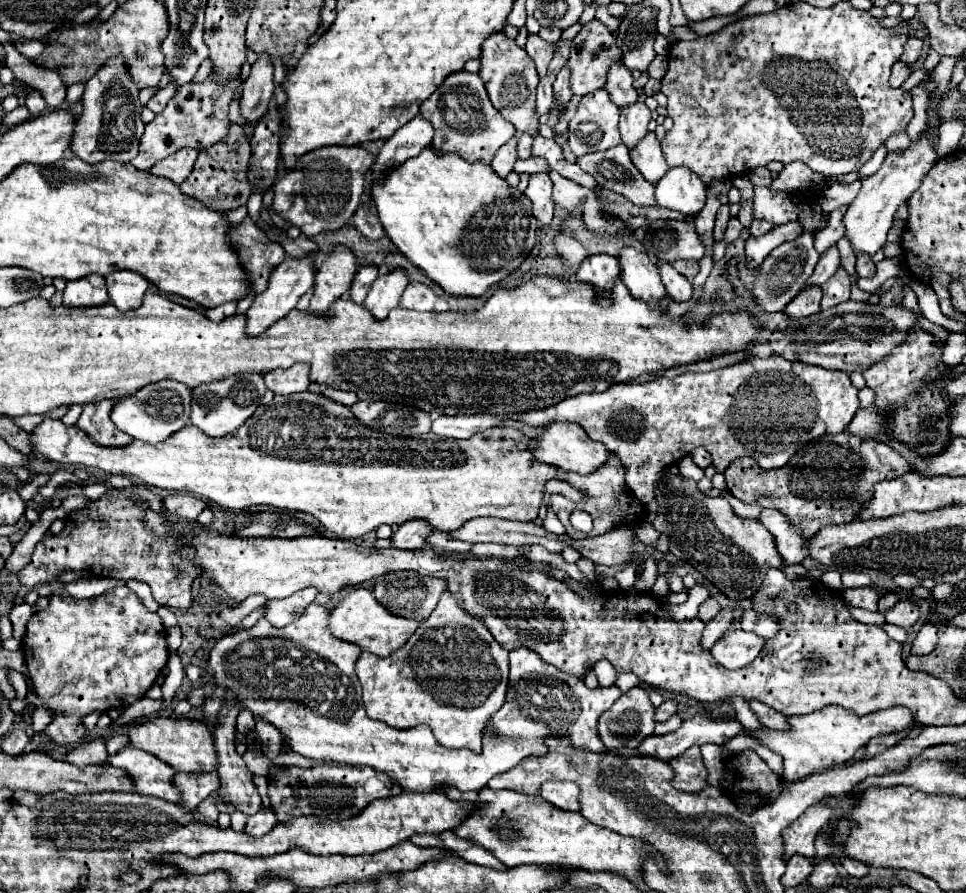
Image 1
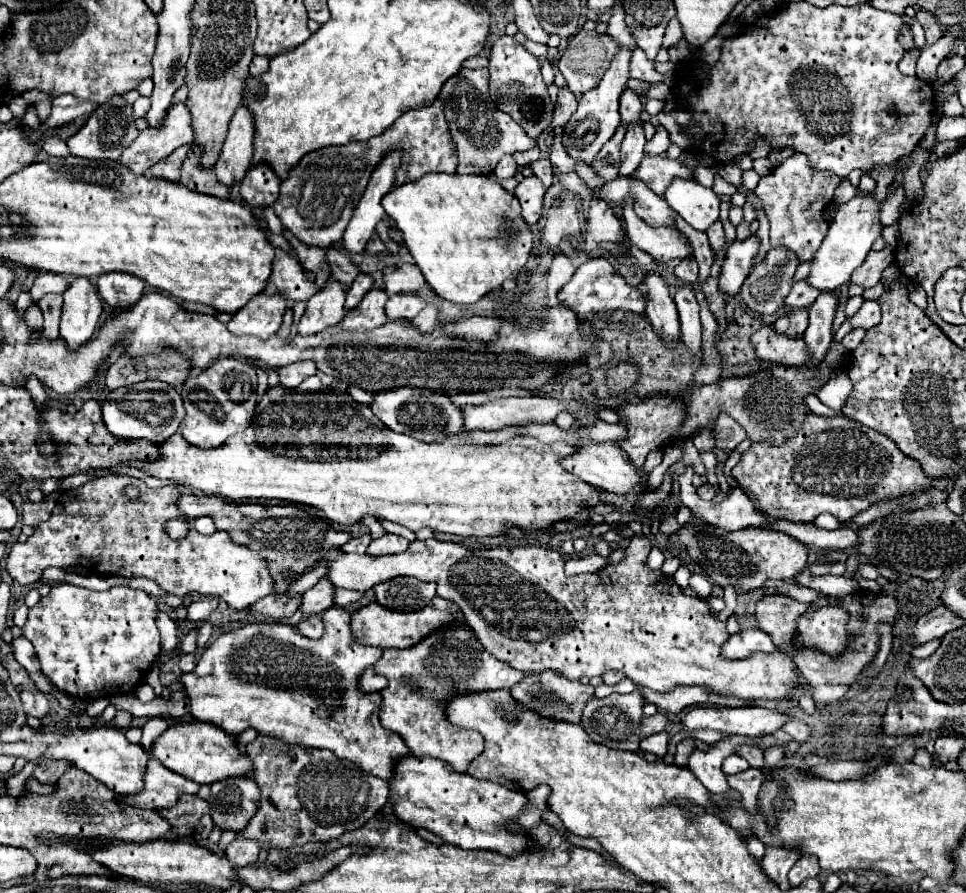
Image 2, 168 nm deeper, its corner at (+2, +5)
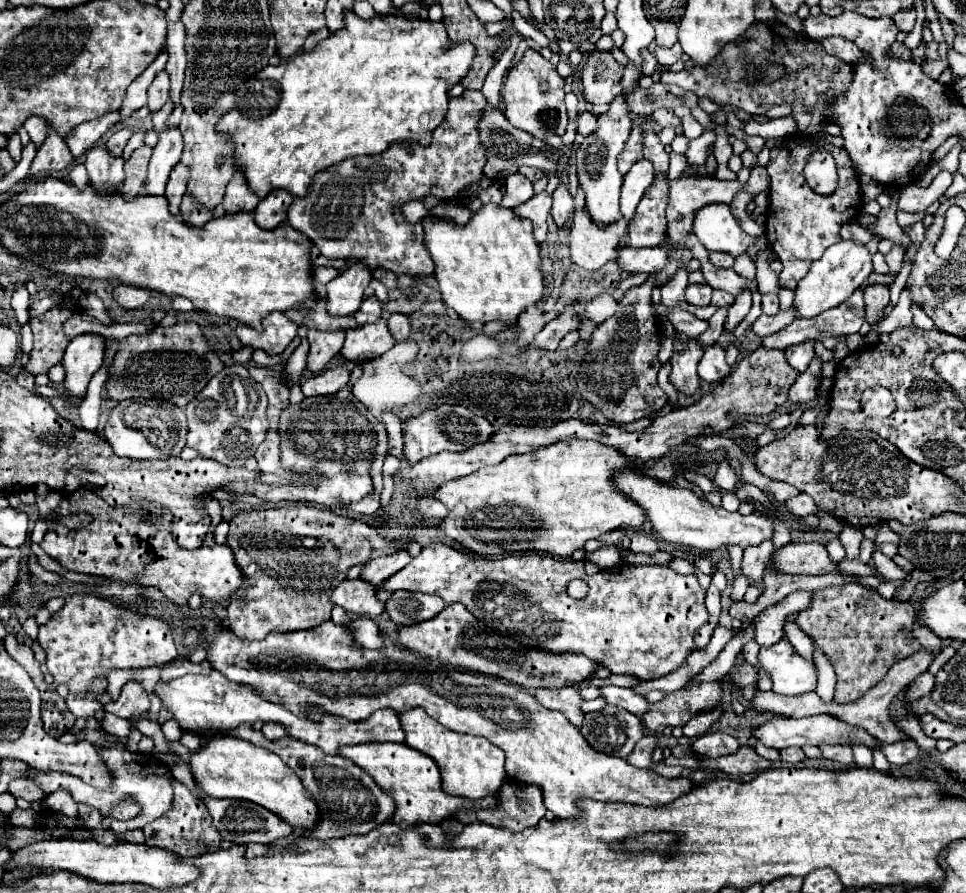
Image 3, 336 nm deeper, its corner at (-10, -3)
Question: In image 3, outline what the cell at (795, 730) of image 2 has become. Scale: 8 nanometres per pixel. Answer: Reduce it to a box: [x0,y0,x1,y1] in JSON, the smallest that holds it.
[820,745,854,767]

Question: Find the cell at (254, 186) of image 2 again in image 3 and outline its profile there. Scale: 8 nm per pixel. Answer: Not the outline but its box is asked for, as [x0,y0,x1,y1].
[254,191,292,229]

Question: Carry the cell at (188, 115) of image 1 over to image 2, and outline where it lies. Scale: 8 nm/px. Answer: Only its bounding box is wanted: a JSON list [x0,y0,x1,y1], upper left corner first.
[120,103,194,175]

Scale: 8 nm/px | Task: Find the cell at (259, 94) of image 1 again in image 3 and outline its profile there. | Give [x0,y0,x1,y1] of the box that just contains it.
[222,171,260,215]

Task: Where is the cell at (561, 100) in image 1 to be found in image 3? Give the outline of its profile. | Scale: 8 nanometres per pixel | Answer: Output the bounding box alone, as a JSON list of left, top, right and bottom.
[576,113,598,135]

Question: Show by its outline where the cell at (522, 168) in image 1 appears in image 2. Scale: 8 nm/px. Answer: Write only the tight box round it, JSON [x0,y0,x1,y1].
[528,155,554,187]

